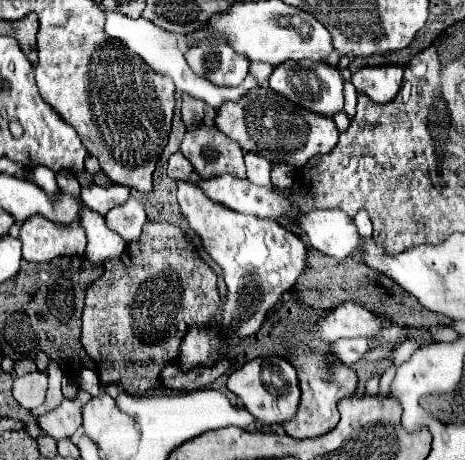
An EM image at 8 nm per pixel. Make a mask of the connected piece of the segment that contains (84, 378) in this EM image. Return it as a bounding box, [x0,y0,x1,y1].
[79,368,101,396]

